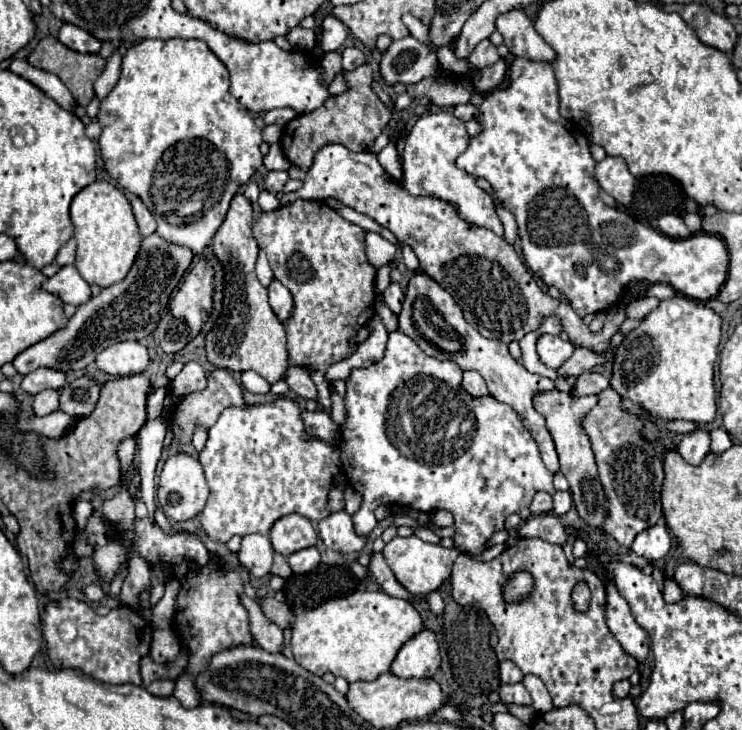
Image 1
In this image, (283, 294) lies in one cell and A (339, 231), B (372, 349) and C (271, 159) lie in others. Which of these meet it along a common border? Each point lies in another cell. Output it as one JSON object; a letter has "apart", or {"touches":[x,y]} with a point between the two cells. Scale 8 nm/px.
{"A":{"touches":[290,295]},"B":"apart","C":"apart"}

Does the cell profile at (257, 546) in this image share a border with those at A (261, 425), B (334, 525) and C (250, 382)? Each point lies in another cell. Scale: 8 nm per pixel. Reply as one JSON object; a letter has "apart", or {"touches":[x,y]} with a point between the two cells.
{"A":{"touches":[255,533]},"B":"apart","C":"apart"}

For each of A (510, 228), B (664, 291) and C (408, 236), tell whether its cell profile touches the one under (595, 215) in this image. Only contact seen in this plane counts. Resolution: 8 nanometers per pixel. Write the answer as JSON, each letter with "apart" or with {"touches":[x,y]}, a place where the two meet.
{"A":{"touches":[514,217]},"B":{"touches":[669,284]},"C":{"touches":[530,270]}}

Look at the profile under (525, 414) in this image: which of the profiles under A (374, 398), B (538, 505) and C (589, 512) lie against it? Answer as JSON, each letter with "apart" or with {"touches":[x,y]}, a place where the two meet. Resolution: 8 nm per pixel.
{"A":{"touches":[526,429]},"B":"apart","C":{"touches":[546,425]}}

